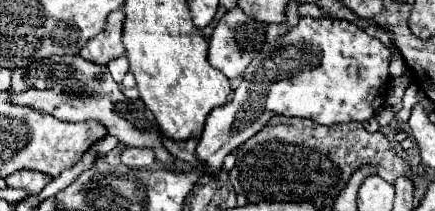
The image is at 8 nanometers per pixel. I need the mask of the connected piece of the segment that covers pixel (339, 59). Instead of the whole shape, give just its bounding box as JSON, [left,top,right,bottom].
[195,18,391,176]

